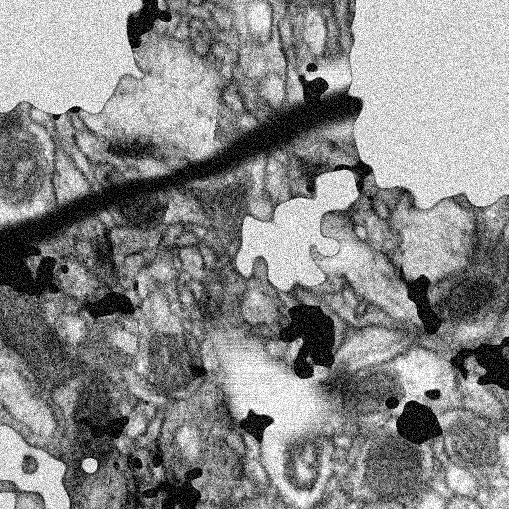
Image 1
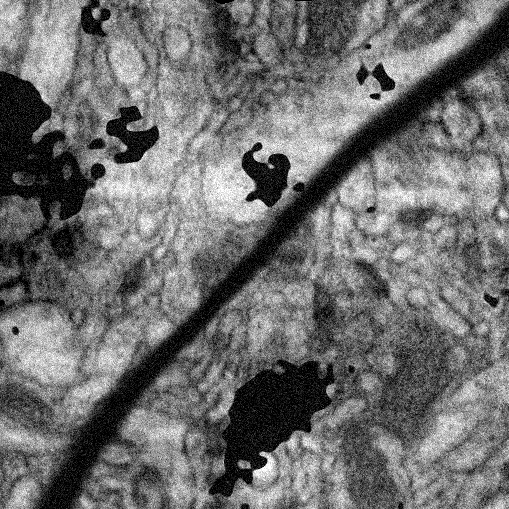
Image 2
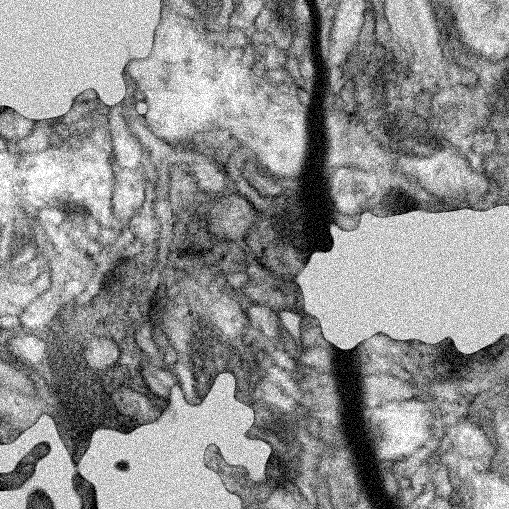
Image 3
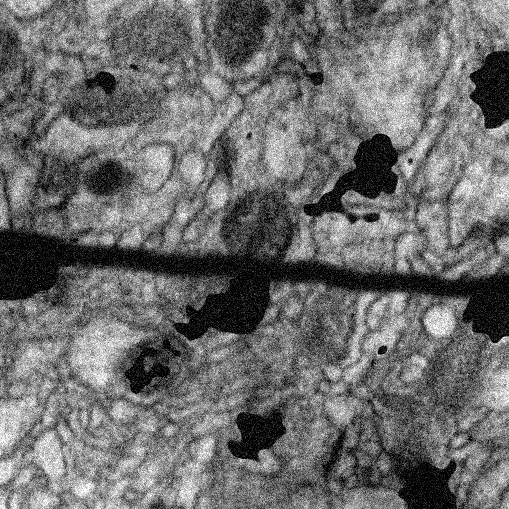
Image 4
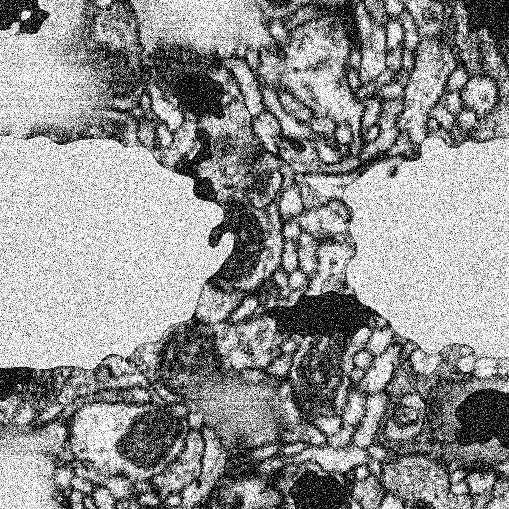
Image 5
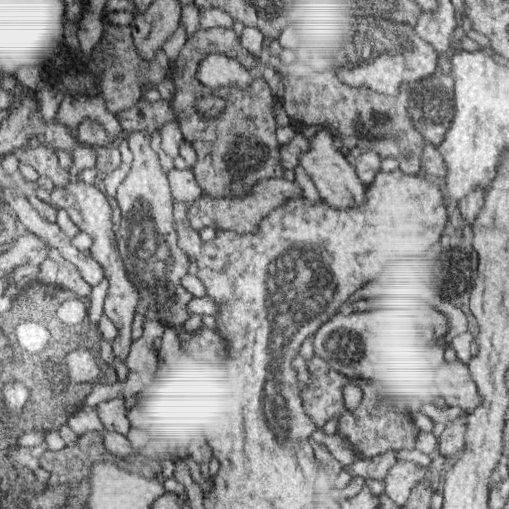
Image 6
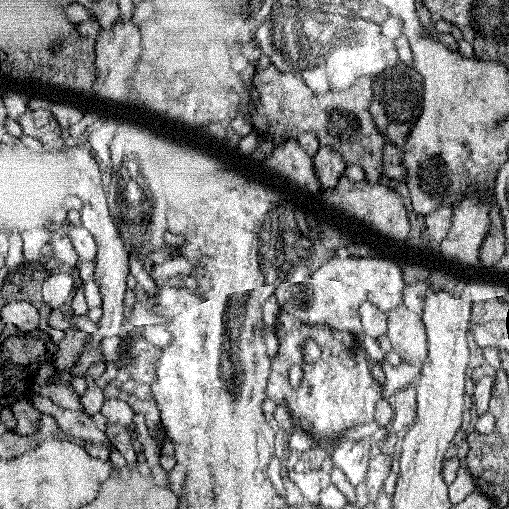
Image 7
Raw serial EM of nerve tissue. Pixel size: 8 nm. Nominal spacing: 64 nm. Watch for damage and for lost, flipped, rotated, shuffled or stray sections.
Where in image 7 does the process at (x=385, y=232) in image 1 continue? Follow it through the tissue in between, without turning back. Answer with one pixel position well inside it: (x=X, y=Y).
(x=329, y=167)

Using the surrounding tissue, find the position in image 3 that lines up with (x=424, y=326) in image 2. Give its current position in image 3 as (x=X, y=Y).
(x=64, y=318)

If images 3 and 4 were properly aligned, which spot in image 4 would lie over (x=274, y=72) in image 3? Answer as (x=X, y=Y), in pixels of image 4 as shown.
(x=292, y=64)

